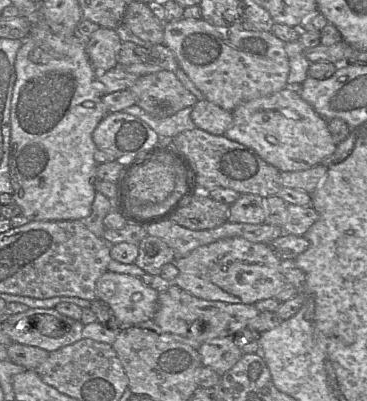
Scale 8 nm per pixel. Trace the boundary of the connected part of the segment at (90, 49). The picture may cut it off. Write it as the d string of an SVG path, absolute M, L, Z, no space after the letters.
M100 27L90 36L86 42L86 52L97 73L105 73L119 64L121 44L122 40L114 29Z

